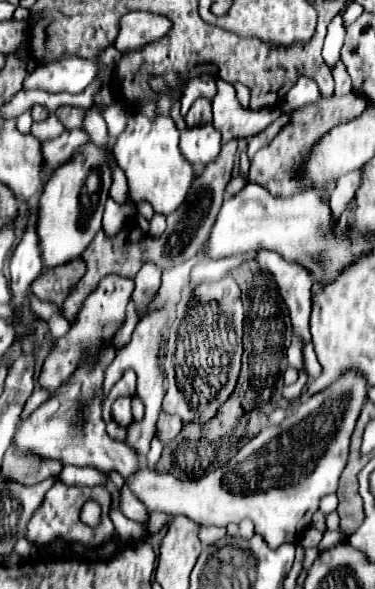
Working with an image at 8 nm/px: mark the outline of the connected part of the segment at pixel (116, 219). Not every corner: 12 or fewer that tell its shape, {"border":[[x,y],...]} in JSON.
{"border":[[108,198],[102,218],[105,235],[115,237],[135,213],[134,205]]}

